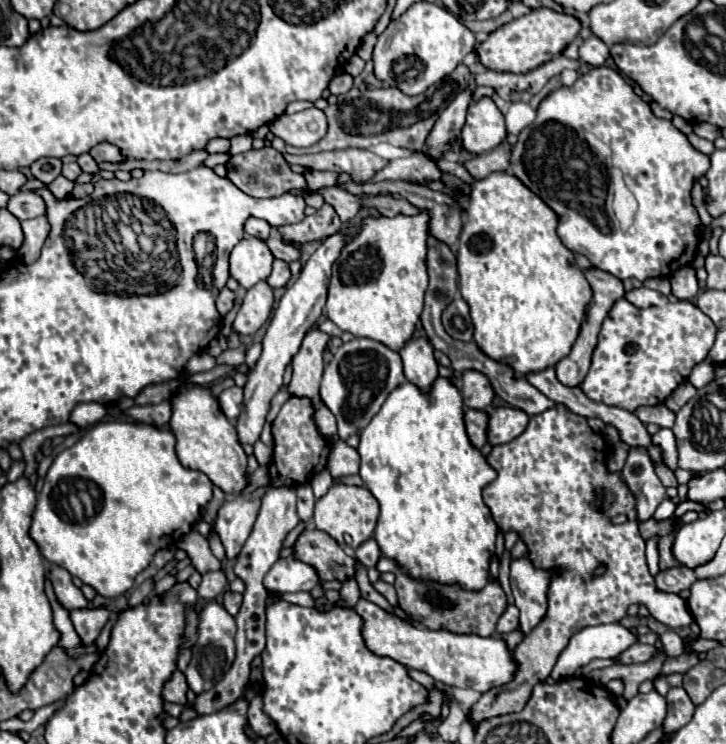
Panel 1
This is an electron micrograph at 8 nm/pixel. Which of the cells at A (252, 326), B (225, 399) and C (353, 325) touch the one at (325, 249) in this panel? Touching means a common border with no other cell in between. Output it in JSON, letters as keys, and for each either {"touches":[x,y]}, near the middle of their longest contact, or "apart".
{"A":{"touches":[270,316]},"B":{"touches":[242,405]},"C":{"touches":[330,277]}}

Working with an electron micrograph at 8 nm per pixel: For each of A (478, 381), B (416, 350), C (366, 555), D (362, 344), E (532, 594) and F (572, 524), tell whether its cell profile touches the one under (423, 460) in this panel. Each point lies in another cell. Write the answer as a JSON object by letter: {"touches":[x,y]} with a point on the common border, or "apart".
{"A":{"touches":[461,396]},"B":{"touches":[419,388]},"C":{"touches":[378,545]},"D":{"touches":[383,403]},"E":"apart","F":{"touches":[484,487]}}

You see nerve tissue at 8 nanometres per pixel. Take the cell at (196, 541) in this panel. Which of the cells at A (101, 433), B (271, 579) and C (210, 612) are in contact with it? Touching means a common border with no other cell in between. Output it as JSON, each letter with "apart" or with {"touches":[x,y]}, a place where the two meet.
{"A":{"touches":[183,536]},"B":"apart","C":"apart"}

